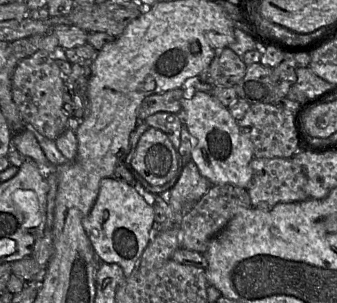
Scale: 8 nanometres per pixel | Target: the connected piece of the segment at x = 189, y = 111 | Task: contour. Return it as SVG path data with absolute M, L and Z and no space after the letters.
M201 91L191 98L184 97L181 106L183 125L193 137L192 160L200 173L213 185L233 184L247 189L253 176L250 163L255 157L254 148L249 134L242 130L229 108L212 94Z

